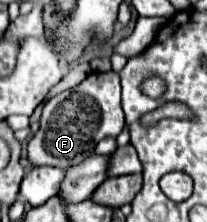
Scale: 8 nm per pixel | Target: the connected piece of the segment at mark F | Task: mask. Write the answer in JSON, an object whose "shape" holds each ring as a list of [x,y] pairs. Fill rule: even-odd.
{"shape":[[[116,71],[108,73],[90,73],[80,85],[56,95],[50,99],[40,117],[38,133],[28,141],[28,161],[36,165],[54,165],[54,167],[72,167],[82,163],[86,157],[94,155],[94,147],[100,139],[118,133],[124,127],[124,113],[120,105],[120,77]]]}

